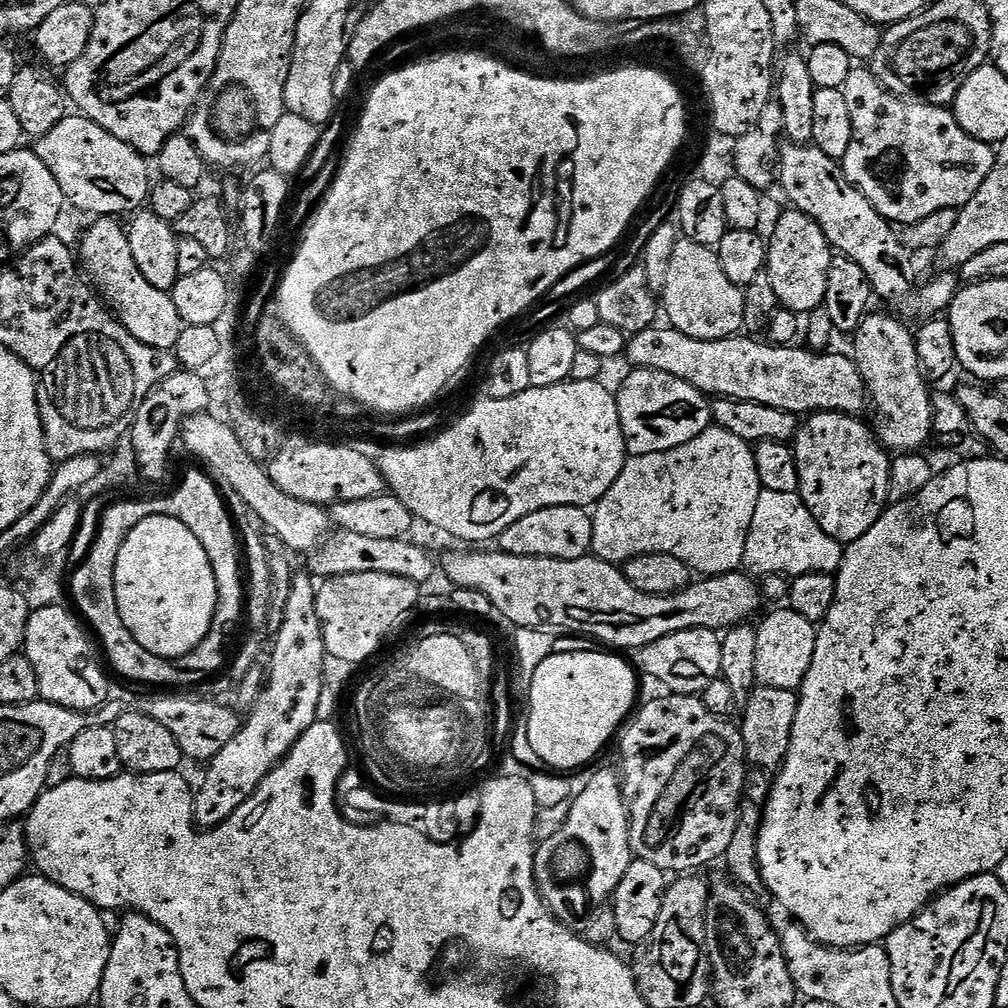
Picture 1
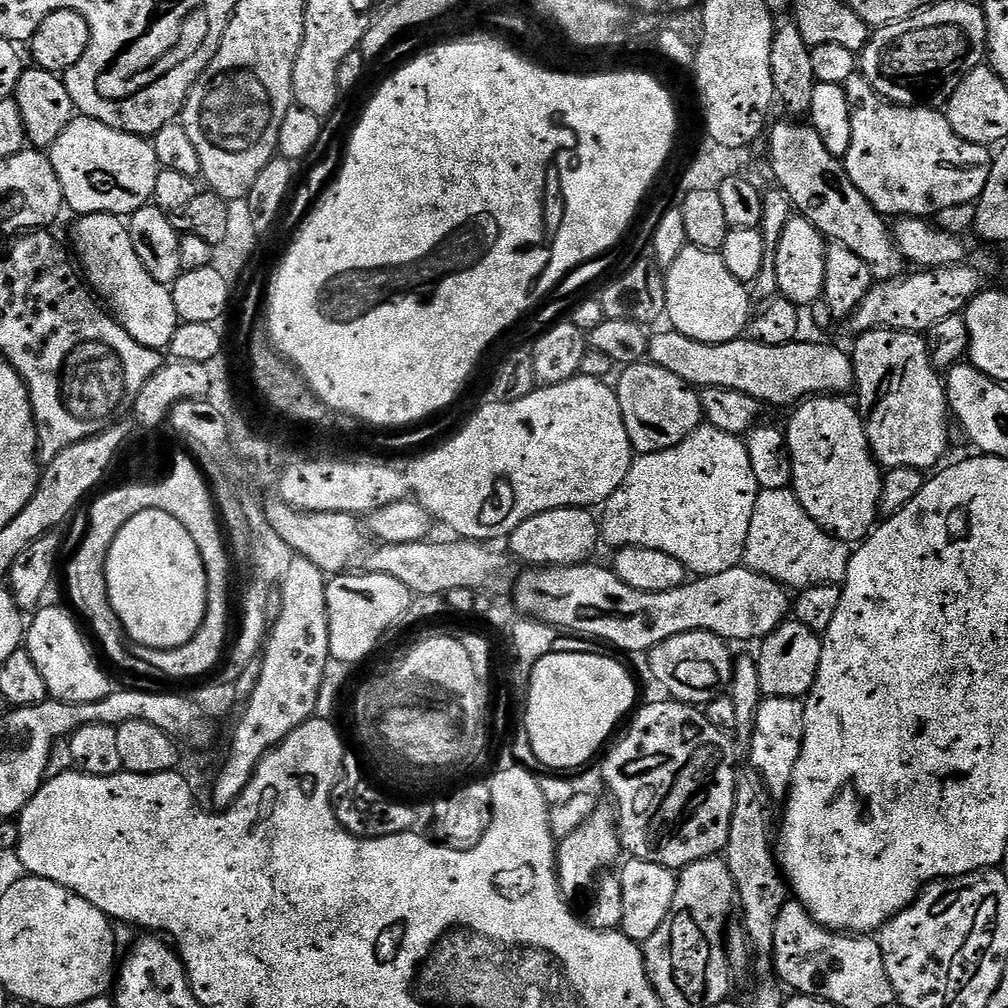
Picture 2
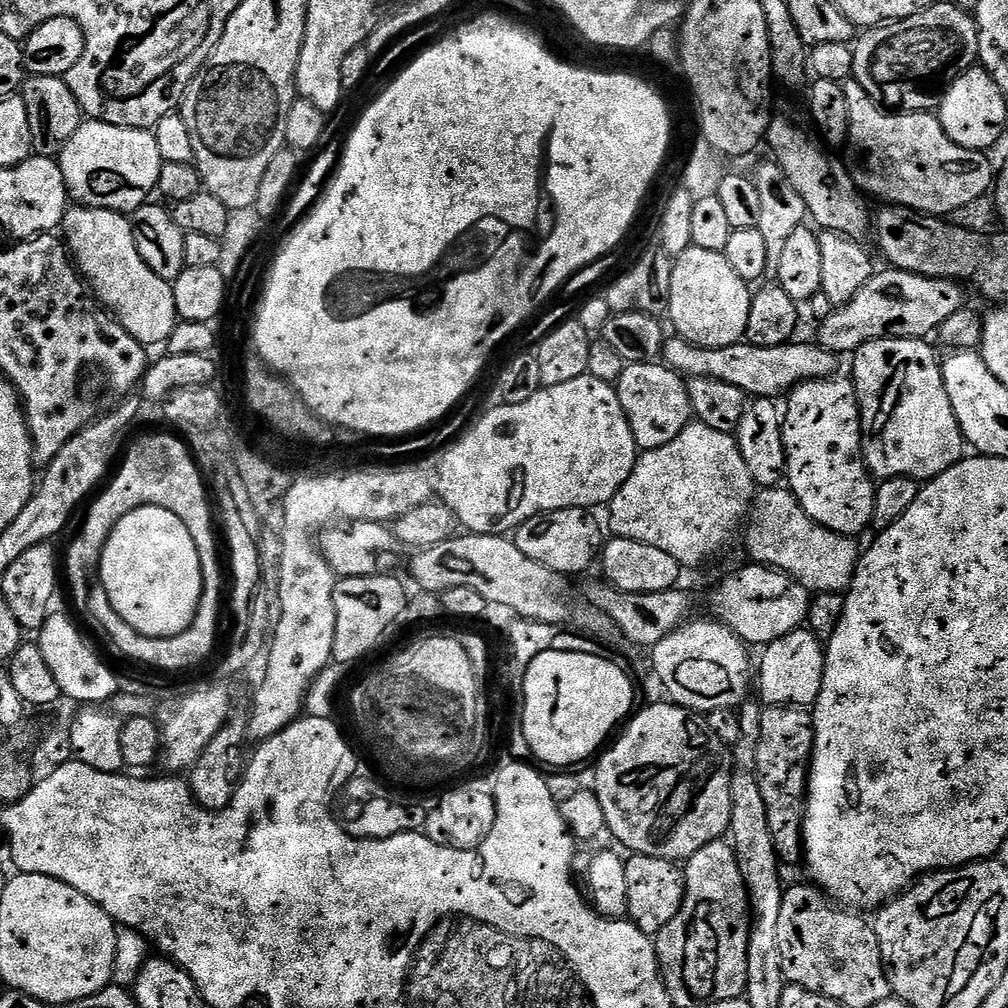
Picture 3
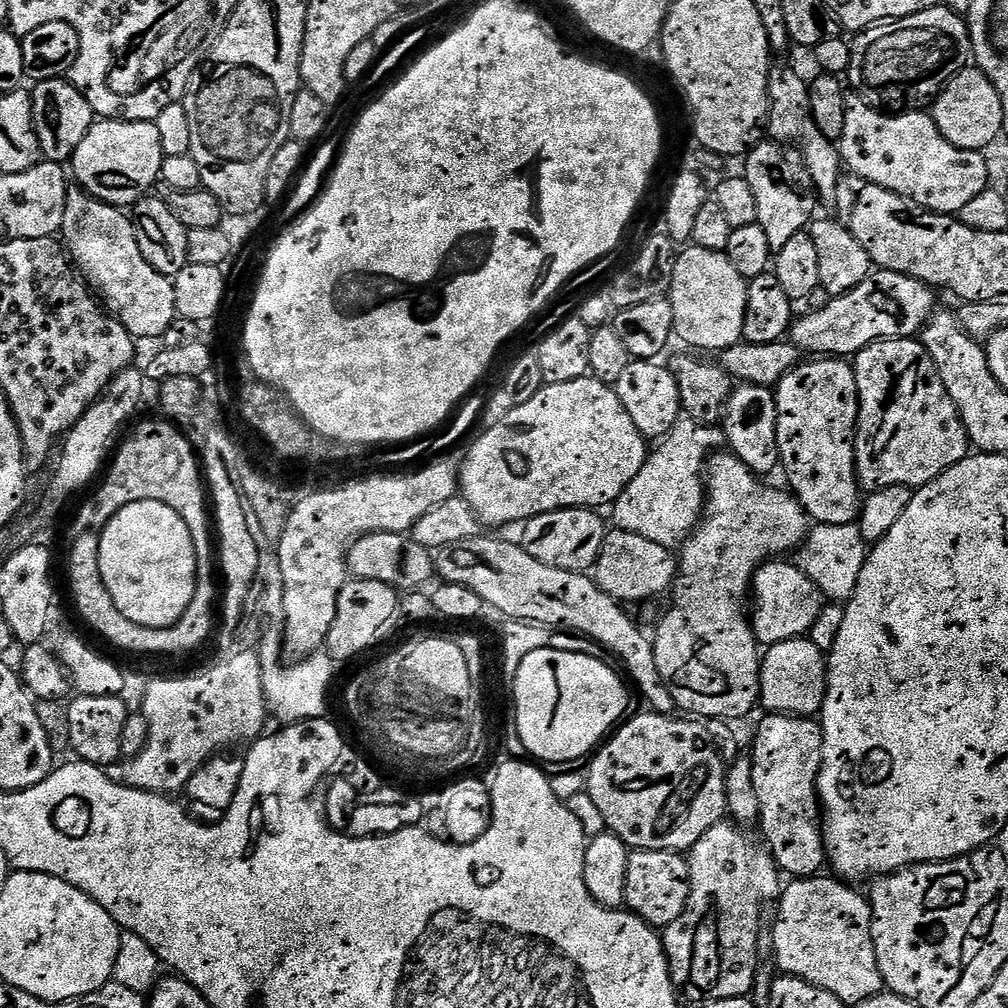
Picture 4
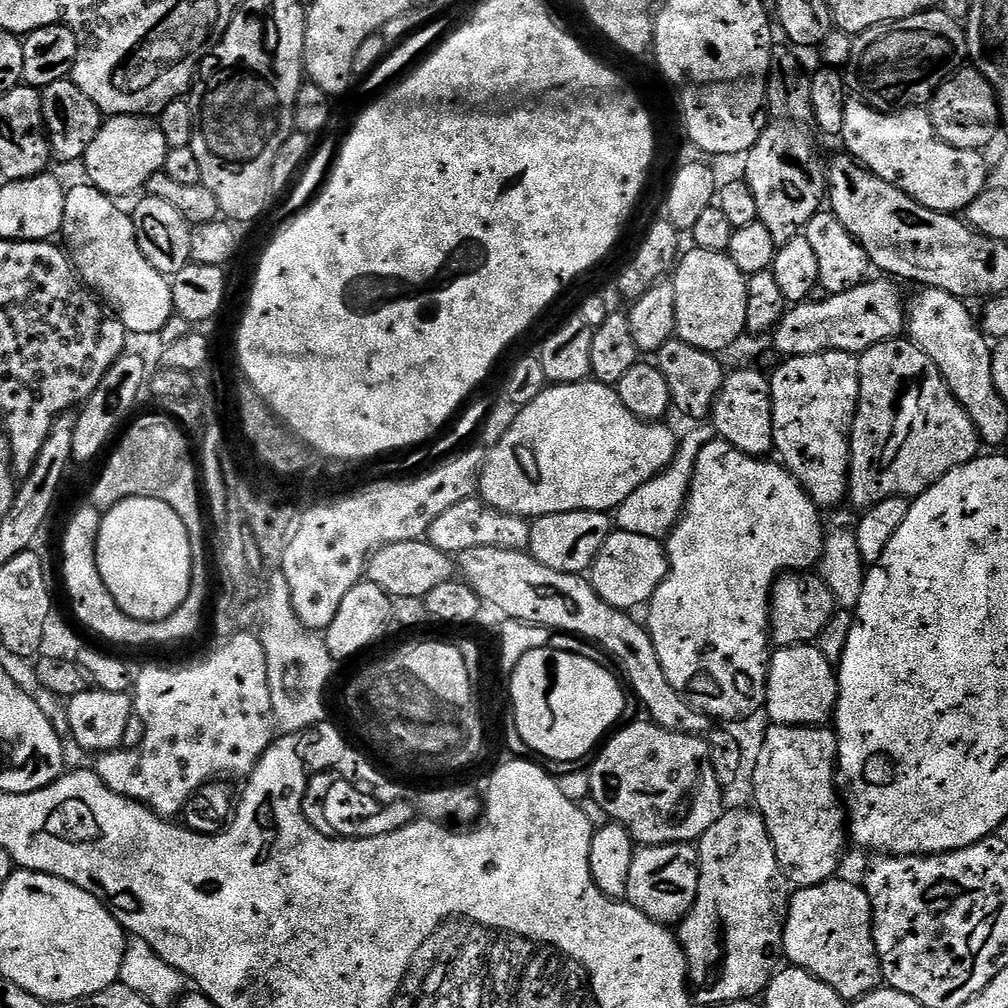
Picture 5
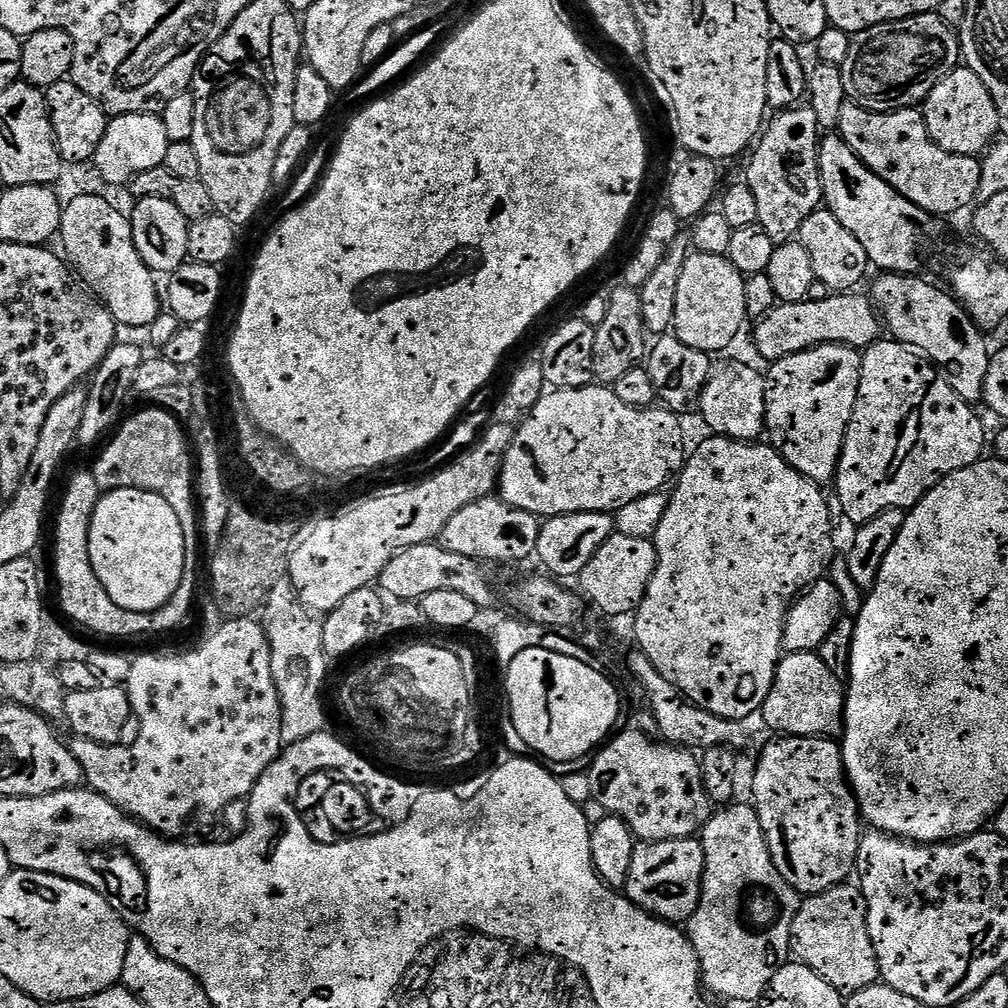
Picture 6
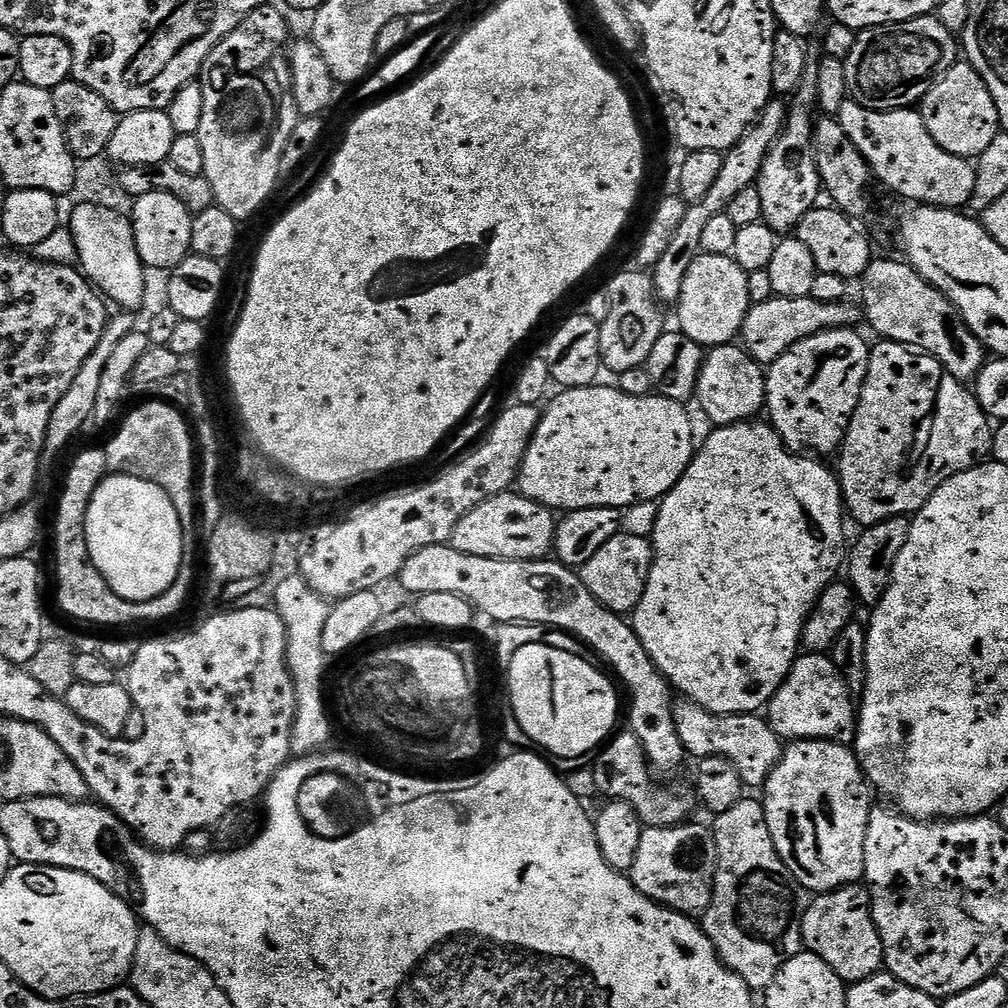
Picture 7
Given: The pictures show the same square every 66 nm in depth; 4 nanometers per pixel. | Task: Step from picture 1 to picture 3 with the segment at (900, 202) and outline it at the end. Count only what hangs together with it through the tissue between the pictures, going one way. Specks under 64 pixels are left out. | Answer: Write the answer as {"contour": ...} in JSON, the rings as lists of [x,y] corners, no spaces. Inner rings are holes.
{"contour":[[[855,78],[843,81],[843,85],[846,90],[846,106],[850,109],[850,147],[847,149],[847,159],[850,161],[852,178],[861,193],[869,197],[872,195],[876,200],[884,200],[880,202],[888,206],[909,208],[915,212],[925,212],[927,216],[941,218],[951,217],[958,206],[967,206],[969,202],[974,202],[974,198],[989,195],[994,184],[994,164],[992,168],[985,153],[963,148],[951,140],[946,130],[942,130],[939,115],[932,112],[885,110],[870,98],[870,94],[866,94],[866,90],[862,90]]]}

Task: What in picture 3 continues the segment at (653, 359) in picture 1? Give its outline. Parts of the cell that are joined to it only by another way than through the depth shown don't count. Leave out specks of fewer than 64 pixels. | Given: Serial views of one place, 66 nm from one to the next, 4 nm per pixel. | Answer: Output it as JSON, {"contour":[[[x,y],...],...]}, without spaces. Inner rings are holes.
{"contour":[[[672,334],[664,341],[663,363],[685,378],[718,378],[730,386],[738,386],[752,398],[780,398],[792,391],[796,385],[807,380],[825,380],[837,371],[837,353],[828,352],[819,343],[798,344],[791,342],[780,346],[756,346],[747,342],[703,348]]]}

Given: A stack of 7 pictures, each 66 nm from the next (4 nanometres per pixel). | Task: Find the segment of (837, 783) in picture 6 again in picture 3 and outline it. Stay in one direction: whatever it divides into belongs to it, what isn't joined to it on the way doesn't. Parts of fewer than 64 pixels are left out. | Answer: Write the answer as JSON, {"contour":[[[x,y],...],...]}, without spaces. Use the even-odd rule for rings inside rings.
{"contour":[[[768,706],[762,714],[762,738],[758,738],[758,786],[766,801],[766,818],[774,838],[776,855],[785,865],[802,856],[804,809],[808,790],[809,761],[812,759],[814,730],[812,717],[800,706]]]}

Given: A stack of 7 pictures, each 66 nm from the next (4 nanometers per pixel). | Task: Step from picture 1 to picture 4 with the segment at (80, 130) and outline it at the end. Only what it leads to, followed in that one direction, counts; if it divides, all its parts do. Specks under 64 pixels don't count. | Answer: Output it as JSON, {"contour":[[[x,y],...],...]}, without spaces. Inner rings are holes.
{"contour":[[[100,118],[93,123],[91,130],[89,130],[86,134],[86,138],[82,138],[82,142],[78,145],[78,150],[72,155],[70,167],[72,167],[73,173],[71,172],[71,175],[74,177],[74,180],[74,175],[76,175],[76,180],[80,183],[77,185],[79,185],[83,191],[87,192],[88,195],[95,198],[95,200],[100,200],[103,204],[115,204],[117,206],[125,206],[124,204],[128,204],[128,206],[132,206],[135,205],[137,200],[145,199],[145,197],[151,193],[148,191],[150,191],[155,184],[158,184],[164,158],[165,155],[162,150],[162,142],[158,139],[158,126],[154,122],[149,122],[146,120],[106,120]]]}

